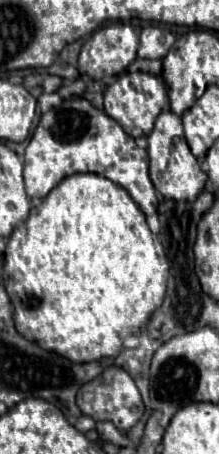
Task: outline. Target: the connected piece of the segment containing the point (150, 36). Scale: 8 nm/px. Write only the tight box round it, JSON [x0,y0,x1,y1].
[139,26,175,58]

